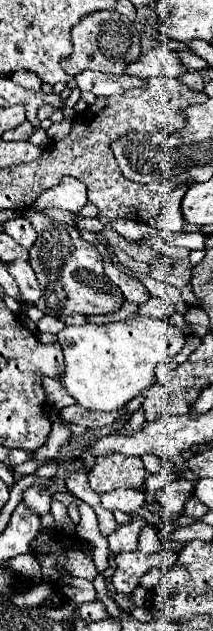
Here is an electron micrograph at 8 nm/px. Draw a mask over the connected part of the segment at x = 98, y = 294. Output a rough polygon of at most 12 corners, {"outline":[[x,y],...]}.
{"outline":[[37,209],[29,265],[45,315],[123,305],[101,253]]}

